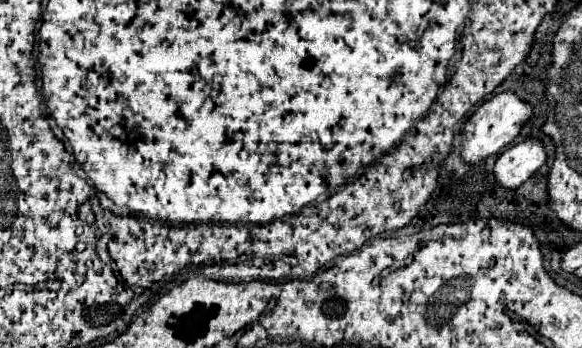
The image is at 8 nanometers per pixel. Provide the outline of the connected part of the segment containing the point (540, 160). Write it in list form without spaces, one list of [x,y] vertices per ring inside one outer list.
[[[526,139],[518,145],[512,145],[498,157],[494,165],[494,179],[504,189],[516,189],[526,179],[530,179],[544,163],[544,145],[538,139]]]

